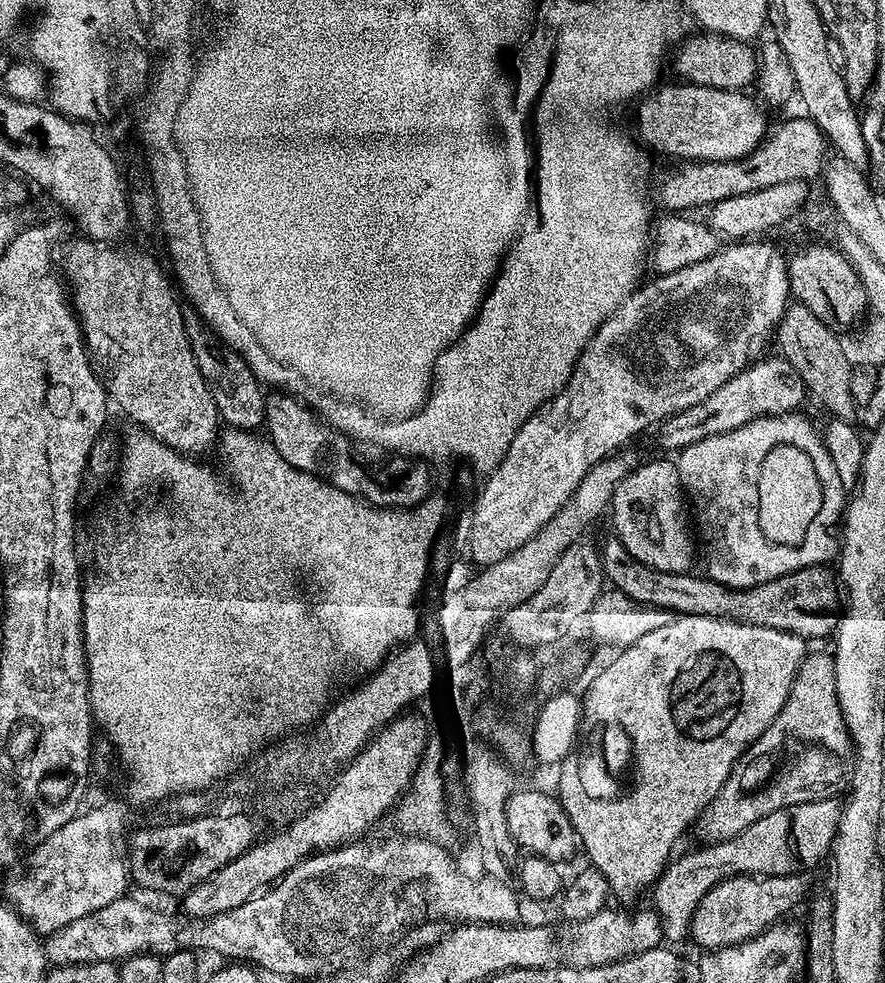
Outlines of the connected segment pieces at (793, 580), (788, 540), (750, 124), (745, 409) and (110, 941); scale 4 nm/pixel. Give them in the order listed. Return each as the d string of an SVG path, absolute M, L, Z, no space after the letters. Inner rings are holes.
M609 538L602 544L602 555L604 574L613 589L646 607L659 608L664 614L709 616L754 626L770 626L774 630L798 634L806 642L812 642L833 635L836 615L842 604L837 577L833 573L831 576L824 566L794 570L782 578L774 578L753 588L728 588L725 584L709 580L704 574L692 576L691 571L654 570L633 558L622 541L615 538Z
M768 448L756 466L756 478L748 482L748 504L756 514L756 530L764 544L798 552L808 542L808 524L820 504L828 504L828 484L818 484L820 474L802 450Z
M678 82L676 86L661 85L641 99L639 141L649 149L654 148L684 162L741 160L752 153L768 133L766 118L758 108L759 103L746 95L743 91L716 89L687 82Z
M774 356L755 361L738 375L732 376L718 390L696 406L688 407L676 415L669 416L657 425L656 438L660 447L679 452L686 446L700 442L714 434L737 429L746 422L762 416L780 416L782 413L797 411L808 391L801 376L784 357Z
M125 894L119 900L110 902L110 906L102 906L102 910L94 910L94 914L86 914L86 918L70 922L70 926L47 933L43 945L44 957L49 965L93 964L107 960L123 962L137 954L159 954L165 957L181 951L180 932L172 925L171 918L130 897Z

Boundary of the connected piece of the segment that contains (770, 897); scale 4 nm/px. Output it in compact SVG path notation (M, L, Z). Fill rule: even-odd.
M807 873L753 877L732 876L721 880L701 898L690 922L689 937L705 951L740 944L760 935L796 905L807 899L810 888Z

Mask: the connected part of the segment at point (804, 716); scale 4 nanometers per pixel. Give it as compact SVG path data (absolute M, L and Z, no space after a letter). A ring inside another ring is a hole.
M820 652L805 655L778 718L740 755L722 790L700 813L695 831L700 831L704 842L729 840L758 822L758 818L774 814L774 810L825 799L828 788L834 787L843 776L845 779L840 760L847 756L849 759L853 752L852 737L844 725L836 697L832 656Z

